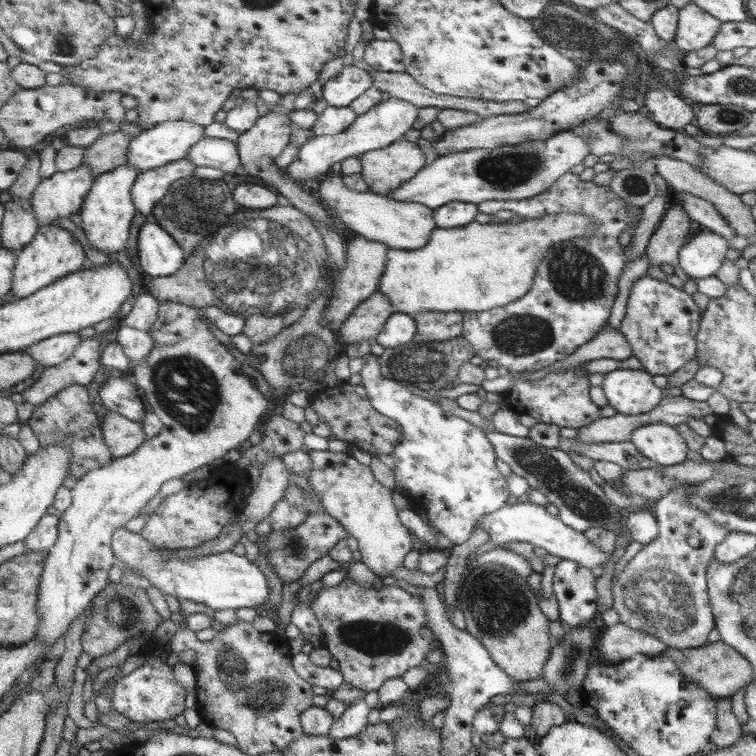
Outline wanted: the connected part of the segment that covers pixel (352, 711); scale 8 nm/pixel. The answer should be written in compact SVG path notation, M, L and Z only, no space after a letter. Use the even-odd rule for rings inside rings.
M364 699L350 703L344 714L340 718L334 719L329 736L336 739L357 736L369 724L368 714L370 714L370 710L370 706L368 706Z

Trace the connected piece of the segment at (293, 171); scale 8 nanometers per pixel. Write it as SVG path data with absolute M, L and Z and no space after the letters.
M390 97L388 100L380 101L371 111L357 116L356 121L346 131L336 135L316 136L308 140L292 160L284 172L292 181L307 188L309 184L316 182L316 179L332 168L337 162L360 157L368 152L391 147L393 143L400 142L408 130L414 128L419 118L419 108L410 104L407 100Z

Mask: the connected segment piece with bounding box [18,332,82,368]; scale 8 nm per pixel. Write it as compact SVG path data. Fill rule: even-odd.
M74 332L41 340L18 351L27 353L28 356L34 357L40 366L48 368L70 359L81 342L82 339Z

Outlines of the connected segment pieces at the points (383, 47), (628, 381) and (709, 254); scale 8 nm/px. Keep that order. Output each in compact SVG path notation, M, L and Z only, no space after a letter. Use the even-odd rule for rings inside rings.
M374 39L366 45L363 59L372 68L382 72L404 72L403 49L397 41Z
M639 369L608 372L601 386L608 405L626 415L643 415L654 411L662 400L662 390L652 384L650 373Z
M704 230L680 250L677 271L684 278L715 276L725 262L728 250L728 239Z

